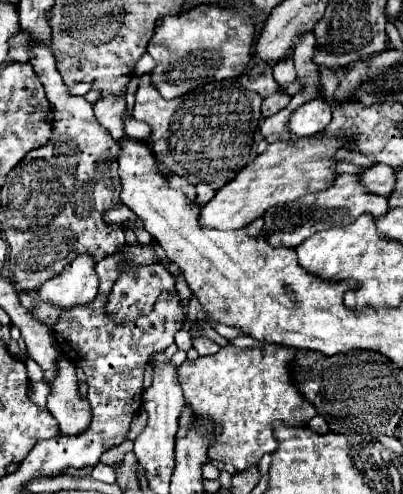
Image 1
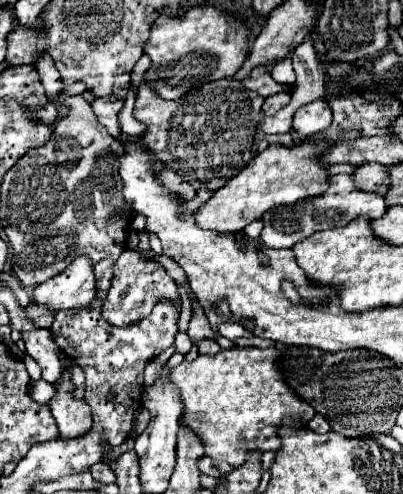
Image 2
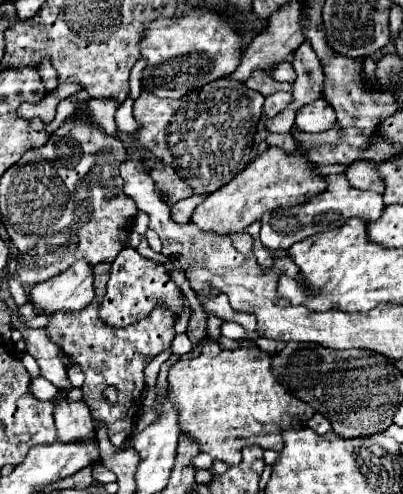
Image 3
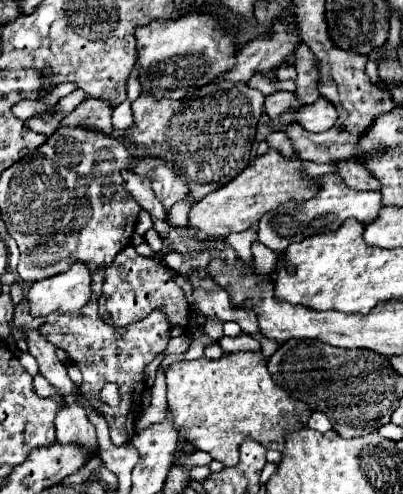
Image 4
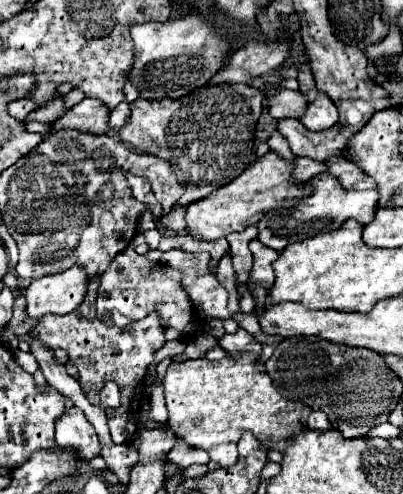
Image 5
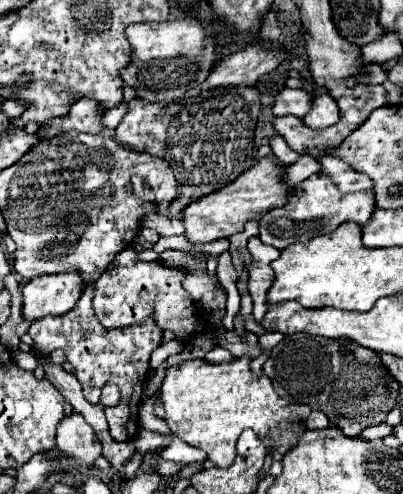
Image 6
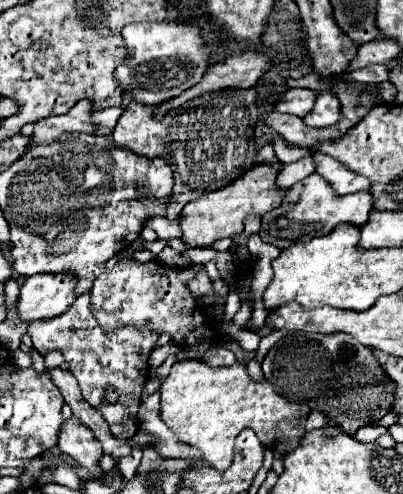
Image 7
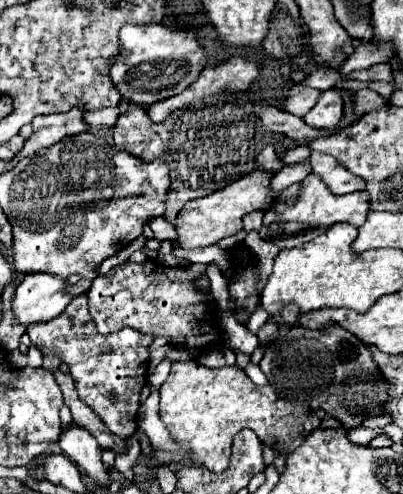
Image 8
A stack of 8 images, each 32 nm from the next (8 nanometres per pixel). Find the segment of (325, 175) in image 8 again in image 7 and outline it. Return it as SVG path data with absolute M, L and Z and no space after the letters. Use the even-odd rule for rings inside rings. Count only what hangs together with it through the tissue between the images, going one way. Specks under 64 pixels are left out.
M312 152L312 158L314 158L314 164L316 164L316 174L320 174L324 180L328 180L328 184L332 184L334 192L352 194L352 192L368 190L368 180L360 174L350 172L336 158L326 156L322 152Z

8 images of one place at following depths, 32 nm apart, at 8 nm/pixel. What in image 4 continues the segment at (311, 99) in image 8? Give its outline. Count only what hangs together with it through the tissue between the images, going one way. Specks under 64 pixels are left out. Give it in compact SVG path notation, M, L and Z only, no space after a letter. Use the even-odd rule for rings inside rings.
M274 92L274 94L266 96L264 108L270 118L280 118L286 112L298 112L302 108L302 104L294 92Z

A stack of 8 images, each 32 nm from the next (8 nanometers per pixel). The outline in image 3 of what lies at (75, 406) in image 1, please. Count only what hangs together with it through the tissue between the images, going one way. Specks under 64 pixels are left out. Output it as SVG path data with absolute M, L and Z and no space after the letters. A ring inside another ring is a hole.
M58 394L60 398L56 402L56 430L58 430L58 442L84 442L96 436L90 410L88 406L80 402L68 402L64 394Z

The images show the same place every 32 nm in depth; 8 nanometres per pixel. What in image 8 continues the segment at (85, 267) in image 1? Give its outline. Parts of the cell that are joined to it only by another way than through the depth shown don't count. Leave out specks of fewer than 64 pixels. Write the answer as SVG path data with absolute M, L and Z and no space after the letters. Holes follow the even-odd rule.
M26 274L12 296L14 320L22 326L54 320L70 304L72 296L64 294L66 282L48 274Z

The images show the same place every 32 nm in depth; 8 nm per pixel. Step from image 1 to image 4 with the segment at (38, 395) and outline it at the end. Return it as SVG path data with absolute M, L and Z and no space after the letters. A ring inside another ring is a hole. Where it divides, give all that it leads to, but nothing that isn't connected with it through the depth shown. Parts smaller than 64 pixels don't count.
M40 374L34 376L34 390L36 390L36 394L40 394L40 396L50 396L50 394L56 392L56 390L44 380L44 376L40 376Z

